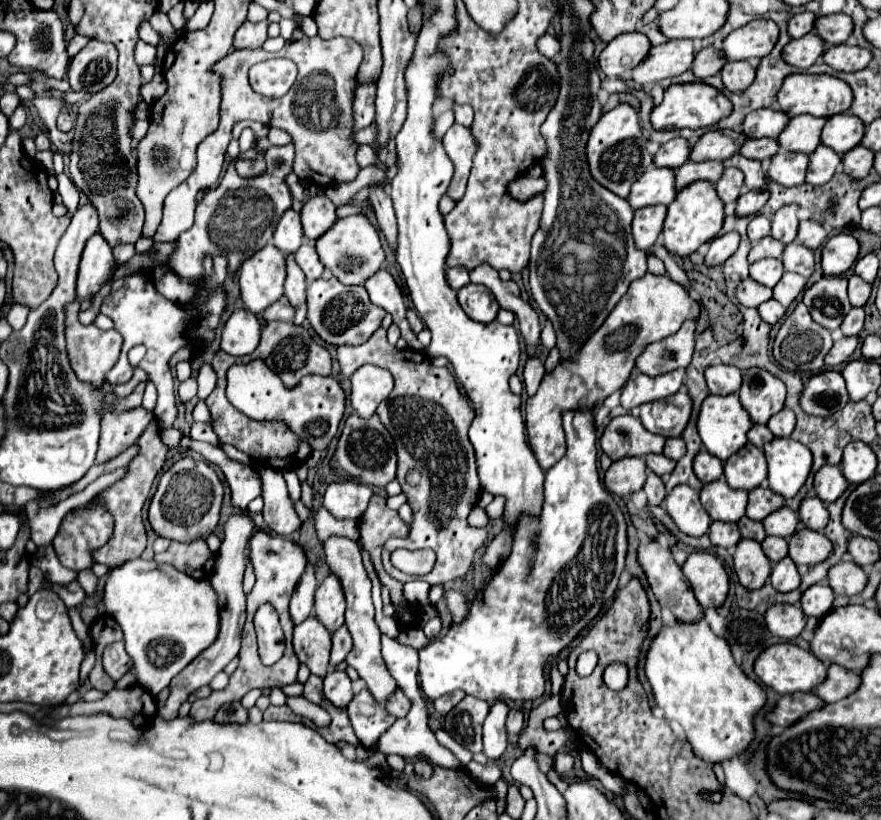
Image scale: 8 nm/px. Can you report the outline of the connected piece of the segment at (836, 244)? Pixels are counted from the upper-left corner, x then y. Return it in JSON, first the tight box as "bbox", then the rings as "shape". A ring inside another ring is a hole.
{"bbox":[822,233,858,275],"shape":[[[840,233],[830,237],[822,249],[822,271],[826,275],[844,275],[858,259],[858,241],[852,235]]]}

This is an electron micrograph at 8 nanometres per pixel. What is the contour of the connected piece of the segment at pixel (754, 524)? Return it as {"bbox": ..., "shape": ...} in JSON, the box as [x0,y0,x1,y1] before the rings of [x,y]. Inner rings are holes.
{"bbox":[738,517,766,541],"shape":[[[742,517],[742,519],[738,521],[738,529],[740,529],[740,535],[742,535],[744,539],[762,541],[762,539],[766,537],[762,523],[760,523],[760,521],[752,521],[752,519],[748,519],[748,517]]]}

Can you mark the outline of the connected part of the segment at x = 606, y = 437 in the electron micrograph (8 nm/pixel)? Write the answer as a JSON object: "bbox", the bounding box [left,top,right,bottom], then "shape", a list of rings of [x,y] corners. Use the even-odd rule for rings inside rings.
{"bbox":[600,413,664,461],"shape":[[[626,413],[622,417],[614,417],[606,425],[600,437],[600,447],[612,461],[616,461],[622,457],[644,457],[648,453],[662,453],[664,441],[664,437],[648,433],[638,417]]]}

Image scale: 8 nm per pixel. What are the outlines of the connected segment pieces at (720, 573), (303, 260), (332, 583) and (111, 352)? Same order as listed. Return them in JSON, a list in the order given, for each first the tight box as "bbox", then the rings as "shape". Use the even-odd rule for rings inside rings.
[{"bbox":[682,551,728,607],"shape":[[[694,551],[682,565],[686,579],[690,581],[700,605],[720,607],[728,595],[728,575],[722,563],[708,551]]]},{"bbox":[294,241,324,283],"shape":[[[308,241],[302,243],[302,247],[294,253],[294,257],[296,257],[296,263],[302,267],[308,283],[318,279],[318,277],[322,277],[324,265],[322,265],[322,261],[320,261],[320,257],[318,257],[318,253],[316,253],[312,243],[308,243]]]},{"bbox":[314,573,344,633],"shape":[[[330,573],[316,589],[316,603],[314,603],[314,617],[320,619],[320,623],[332,633],[340,625],[344,625],[344,591],[334,573]]]},{"bbox":[66,301,122,385],"shape":[[[74,301],[66,309],[66,341],[70,343],[68,345],[68,353],[70,353],[72,369],[76,369],[76,375],[82,381],[90,381],[94,385],[102,385],[104,373],[116,363],[116,359],[120,355],[122,337],[116,331],[102,331],[96,325],[82,325],[78,321],[78,305],[80,303]]]}]

